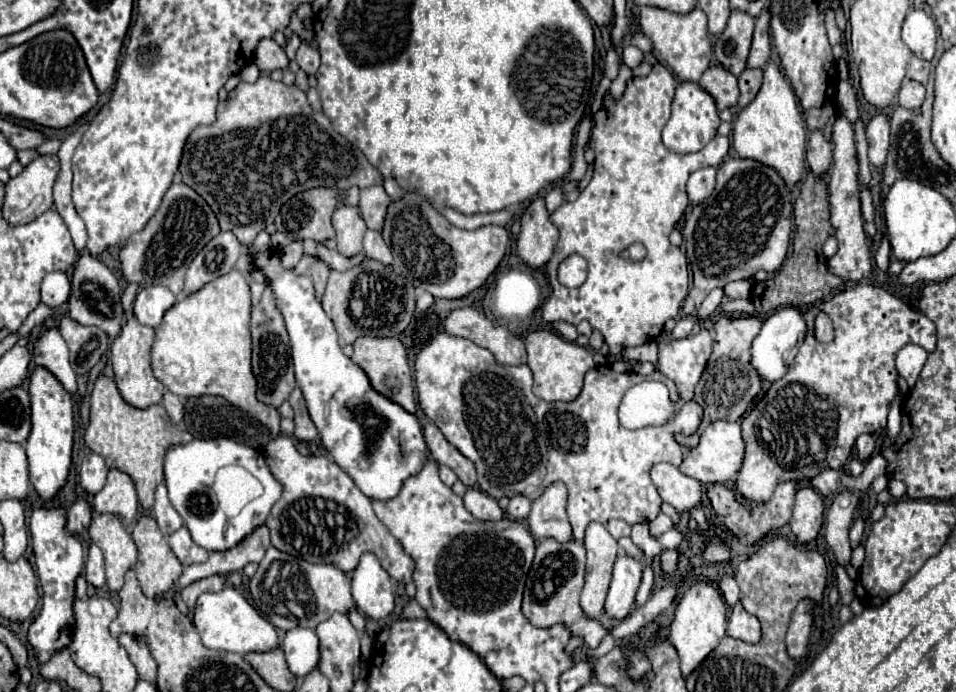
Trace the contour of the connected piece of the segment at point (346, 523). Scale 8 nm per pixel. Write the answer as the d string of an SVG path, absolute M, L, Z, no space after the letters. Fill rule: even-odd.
M277 436L265 446L265 458L273 476L283 484L283 494L265 522L271 530L271 544L277 550L311 564L333 564L343 572L353 572L359 564L359 556L371 552L379 556L383 568L395 582L411 582L413 560L403 552L399 540L379 522L371 500L329 456L303 456L297 452L291 436ZM329 504L335 506L335 528L327 524Z

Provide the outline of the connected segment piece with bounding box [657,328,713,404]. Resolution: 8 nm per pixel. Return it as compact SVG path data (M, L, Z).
M707 328L683 340L659 344L657 370L675 382L681 404L693 398L693 388L705 370L705 364L711 356L711 348L713 336Z

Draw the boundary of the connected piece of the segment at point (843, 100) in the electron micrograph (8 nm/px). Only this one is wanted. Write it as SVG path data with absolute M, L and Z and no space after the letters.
M839 82L839 88L837 88L837 104L839 104L841 112L847 116L847 120L851 122L851 126L855 126L855 122L859 118L859 110L857 110L855 92L853 92L853 88L851 88L849 82Z

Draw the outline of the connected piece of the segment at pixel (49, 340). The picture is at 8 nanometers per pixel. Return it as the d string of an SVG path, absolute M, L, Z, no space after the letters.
M47 328L33 342L33 362L45 366L51 374L55 374L65 390L69 390L71 394L77 390L75 372L69 364L69 350L57 328Z

